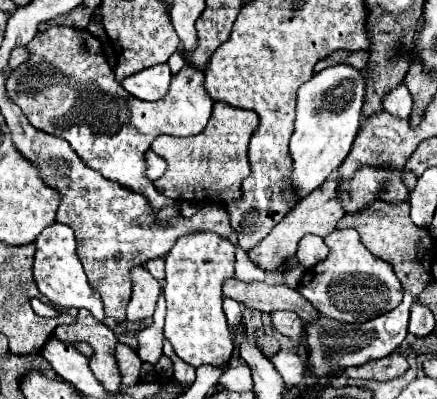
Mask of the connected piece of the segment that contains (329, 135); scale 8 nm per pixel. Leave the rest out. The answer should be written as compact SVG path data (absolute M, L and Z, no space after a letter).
M342 63L316 73L298 89L296 129L290 139L290 159L294 167L292 173L286 177L292 193L296 193L296 199L302 199L318 189L350 153L354 135L360 129L364 87L366 73Z

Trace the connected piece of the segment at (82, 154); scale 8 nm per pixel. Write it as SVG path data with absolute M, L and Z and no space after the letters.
M50 27L38 33L28 43L28 49L30 59L12 71L6 81L8 97L24 111L28 121L40 131L66 139L78 157L106 179L144 193L152 207L158 209L156 217L160 223L166 225L168 219L178 217L180 203L160 195L144 177L144 153L158 135L188 137L206 127L214 101L204 89L204 73L190 65L182 67L182 71L172 77L166 97L148 103L132 97L116 81L102 53L102 43L82 29Z

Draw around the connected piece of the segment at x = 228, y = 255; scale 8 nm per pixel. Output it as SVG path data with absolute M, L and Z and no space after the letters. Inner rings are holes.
M190 233L186 237L180 237L172 251L166 257L166 285L164 285L164 295L166 295L166 325L164 325L164 335L172 343L174 353L184 359L192 367L200 365L216 365L224 367L232 361L234 357L234 341L230 337L230 329L222 311L222 281L224 277L234 275L234 243L228 239L216 235L216 233Z

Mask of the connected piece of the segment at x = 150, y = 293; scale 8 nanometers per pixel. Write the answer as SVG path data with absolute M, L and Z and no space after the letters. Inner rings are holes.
M144 267L132 269L132 283L134 283L132 299L126 307L128 321L138 321L138 319L152 317L152 313L156 309L158 295L162 291L162 283L156 281Z

